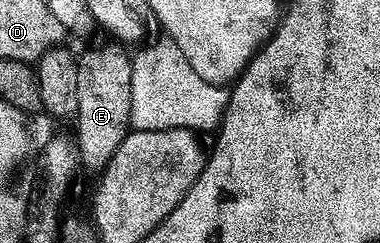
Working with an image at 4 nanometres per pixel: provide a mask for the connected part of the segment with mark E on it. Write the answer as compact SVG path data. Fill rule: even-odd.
M121 44L103 46L99 50L89 50L85 55L77 58L77 71L79 72L79 92L77 93L77 134L75 133L75 149L79 155L79 162L94 172L105 169L111 156L115 156L115 148L123 144L126 134L130 133L129 113L131 112L131 72L133 71L132 57L127 53L126 47Z

